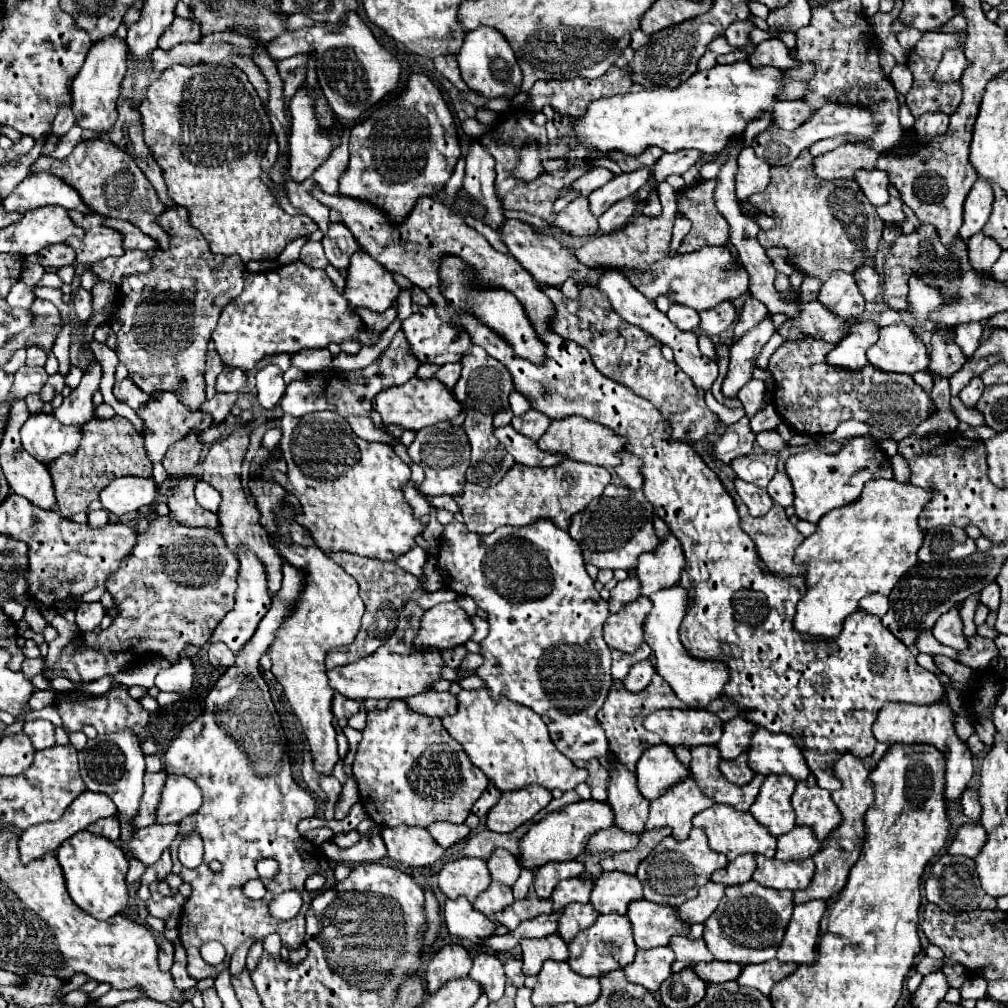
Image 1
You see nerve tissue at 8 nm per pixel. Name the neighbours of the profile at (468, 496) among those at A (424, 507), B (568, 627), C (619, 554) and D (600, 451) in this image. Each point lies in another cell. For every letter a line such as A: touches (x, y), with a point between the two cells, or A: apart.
A: apart
B: touches (515, 526)
C: touches (586, 506)
D: touches (590, 463)

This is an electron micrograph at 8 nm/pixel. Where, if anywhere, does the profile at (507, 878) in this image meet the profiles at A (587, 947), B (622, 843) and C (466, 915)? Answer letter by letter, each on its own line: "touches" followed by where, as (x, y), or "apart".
A: apart
B: apart
C: apart

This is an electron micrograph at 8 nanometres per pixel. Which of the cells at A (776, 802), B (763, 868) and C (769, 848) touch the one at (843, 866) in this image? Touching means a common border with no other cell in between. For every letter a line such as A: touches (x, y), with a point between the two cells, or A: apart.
A: apart
B: touches (811, 877)
C: apart

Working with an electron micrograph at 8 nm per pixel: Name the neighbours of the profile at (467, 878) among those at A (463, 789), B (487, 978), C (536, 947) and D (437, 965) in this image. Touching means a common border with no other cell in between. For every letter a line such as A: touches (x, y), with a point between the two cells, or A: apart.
A: apart
B: apart
C: apart
D: apart

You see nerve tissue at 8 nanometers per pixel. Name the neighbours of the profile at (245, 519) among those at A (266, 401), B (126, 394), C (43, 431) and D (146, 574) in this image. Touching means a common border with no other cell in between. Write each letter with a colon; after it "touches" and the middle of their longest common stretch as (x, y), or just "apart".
A: apart
B: apart
C: apart
D: touches (225, 543)

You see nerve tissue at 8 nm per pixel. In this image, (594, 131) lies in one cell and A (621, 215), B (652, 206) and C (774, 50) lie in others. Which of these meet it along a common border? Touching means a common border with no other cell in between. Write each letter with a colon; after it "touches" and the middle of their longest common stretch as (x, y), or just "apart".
A: apart
B: apart
C: touches (760, 66)

